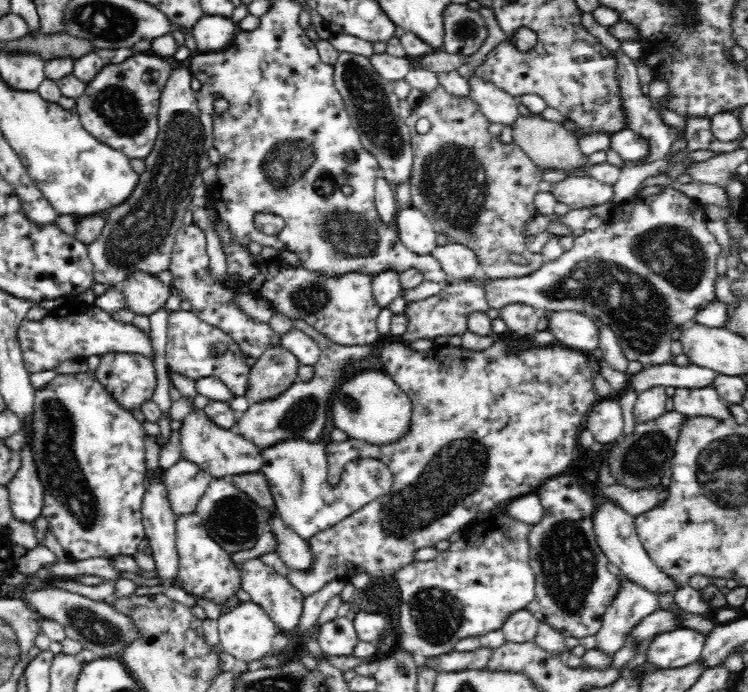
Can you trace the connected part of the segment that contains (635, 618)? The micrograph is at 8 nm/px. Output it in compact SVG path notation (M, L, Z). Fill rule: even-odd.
M627 578L622 579L622 586L612 600L612 604L603 615L600 632L596 638L595 648L606 654L614 654L630 643L628 637L632 630L646 617L656 612L658 594L641 588Z

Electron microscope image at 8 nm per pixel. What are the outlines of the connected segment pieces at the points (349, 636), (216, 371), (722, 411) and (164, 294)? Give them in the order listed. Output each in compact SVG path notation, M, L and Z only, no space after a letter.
M337 617L321 627L317 641L327 656L350 656L360 640L353 622Z
M178 309L168 314L165 357L168 368L186 378L196 381L216 377L230 388L234 397L246 394L251 367L244 362L240 345L222 329L202 322L191 310Z
M713 386L704 388L675 388L673 410L686 417L708 416L716 420L731 421L728 404L718 396Z
M141 270L126 275L126 280L119 285L119 289L124 295L125 306L138 316L149 316L164 308L171 292L169 286L157 279L156 274Z

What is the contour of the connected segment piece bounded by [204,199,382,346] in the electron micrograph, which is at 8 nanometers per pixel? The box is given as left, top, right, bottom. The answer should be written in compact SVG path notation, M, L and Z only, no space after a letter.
M206 200L204 209L208 211L210 224L214 225L221 239L228 275L237 274L238 284L244 284L254 296L268 301L276 313L280 312L290 319L300 319L342 346L371 345L380 339L376 318L382 308L372 294L372 274L361 271L346 272L342 276L324 276L303 266L291 267L280 259L258 262L248 247L232 240L228 225L219 217L212 200Z

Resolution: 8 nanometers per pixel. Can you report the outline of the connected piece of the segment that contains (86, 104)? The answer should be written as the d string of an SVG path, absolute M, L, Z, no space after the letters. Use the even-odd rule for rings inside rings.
M135 53L122 63L106 65L87 84L84 94L75 99L82 126L93 138L120 150L131 160L146 159L158 138L159 98L172 72L172 66L162 57L146 56L146 53ZM146 73L152 76L152 80L144 80Z

